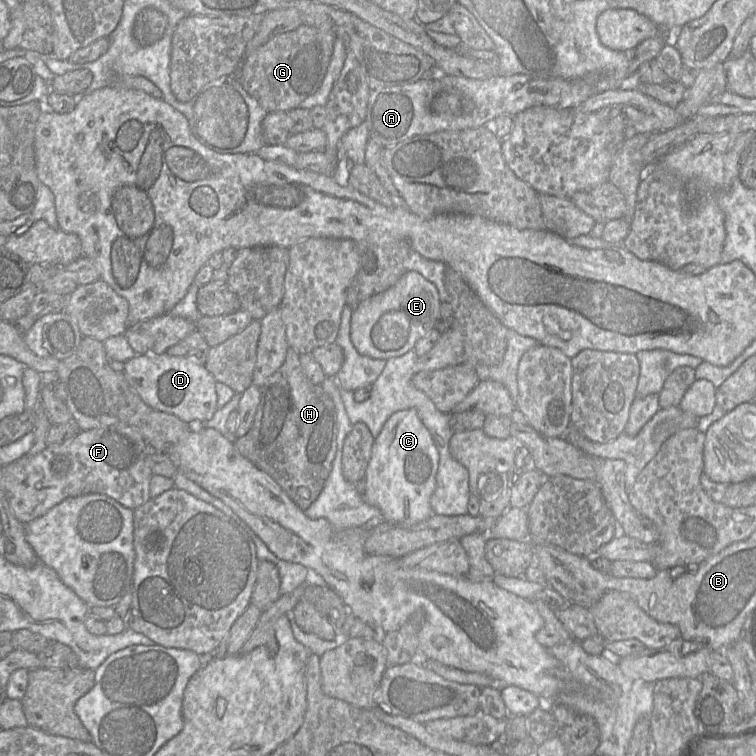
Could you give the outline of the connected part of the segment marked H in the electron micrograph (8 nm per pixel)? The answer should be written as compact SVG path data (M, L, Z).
M292 347L287 349L286 357L281 367L269 376L262 386L259 387L260 400L254 416L253 423L249 431L242 437L234 438L234 445L238 452L253 463L258 469L269 475L289 496L289 498L303 511L305 511L319 496L326 479L328 478L332 469L332 463L336 455L337 450L337 434L338 434L338 422L337 412L334 402L331 396L323 389L320 384L313 384L310 382L302 371L300 360L300 354Z

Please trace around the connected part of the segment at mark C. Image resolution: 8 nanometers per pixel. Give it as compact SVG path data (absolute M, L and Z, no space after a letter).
M415 409L394 412L374 439L365 474L365 501L380 510L385 522L415 524L434 514L430 498L436 487L439 453Z

